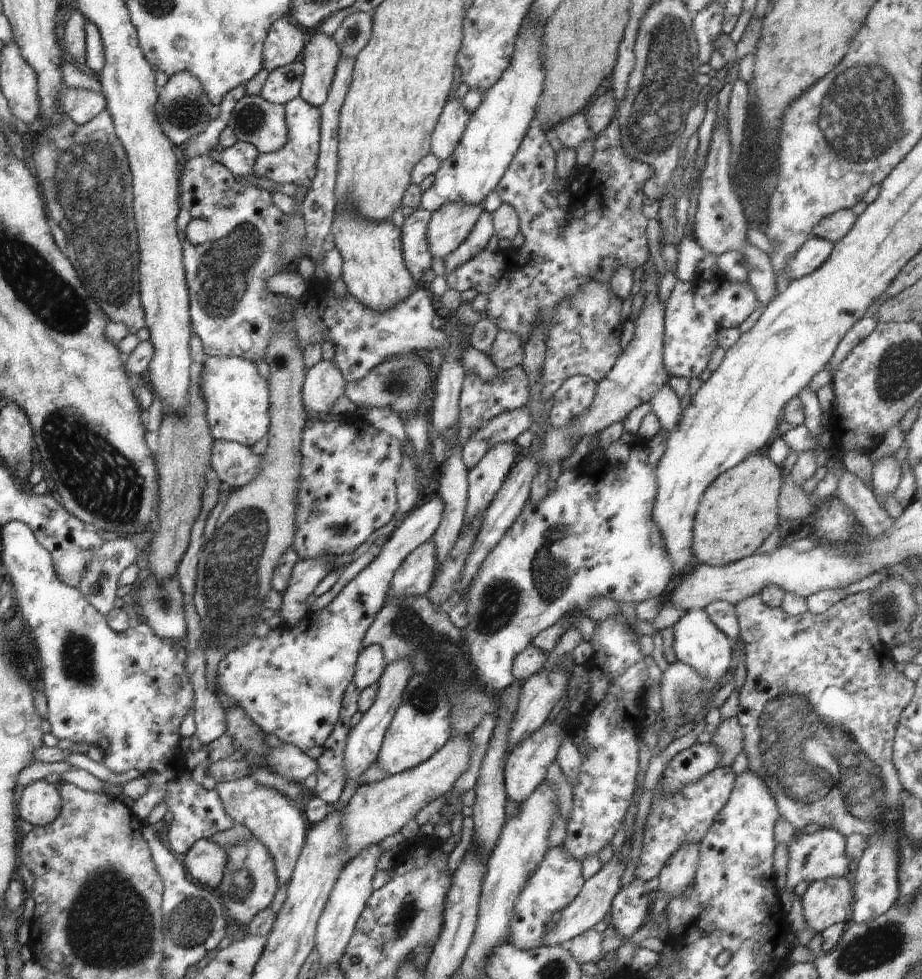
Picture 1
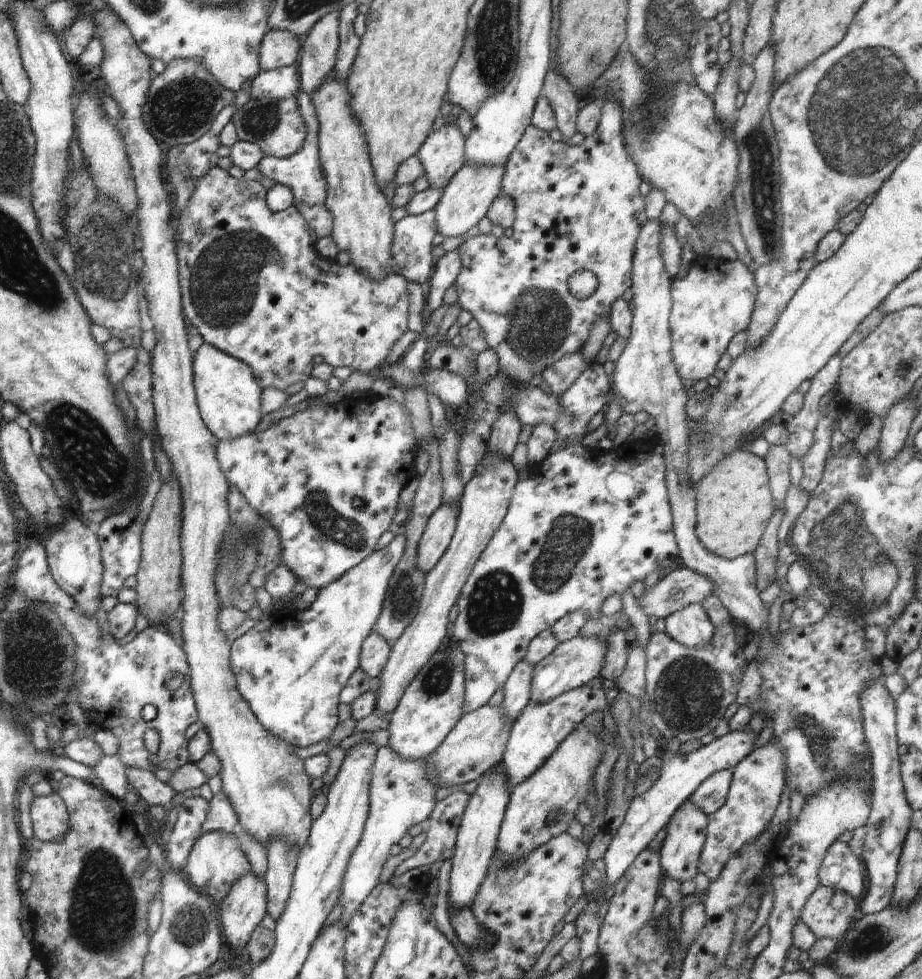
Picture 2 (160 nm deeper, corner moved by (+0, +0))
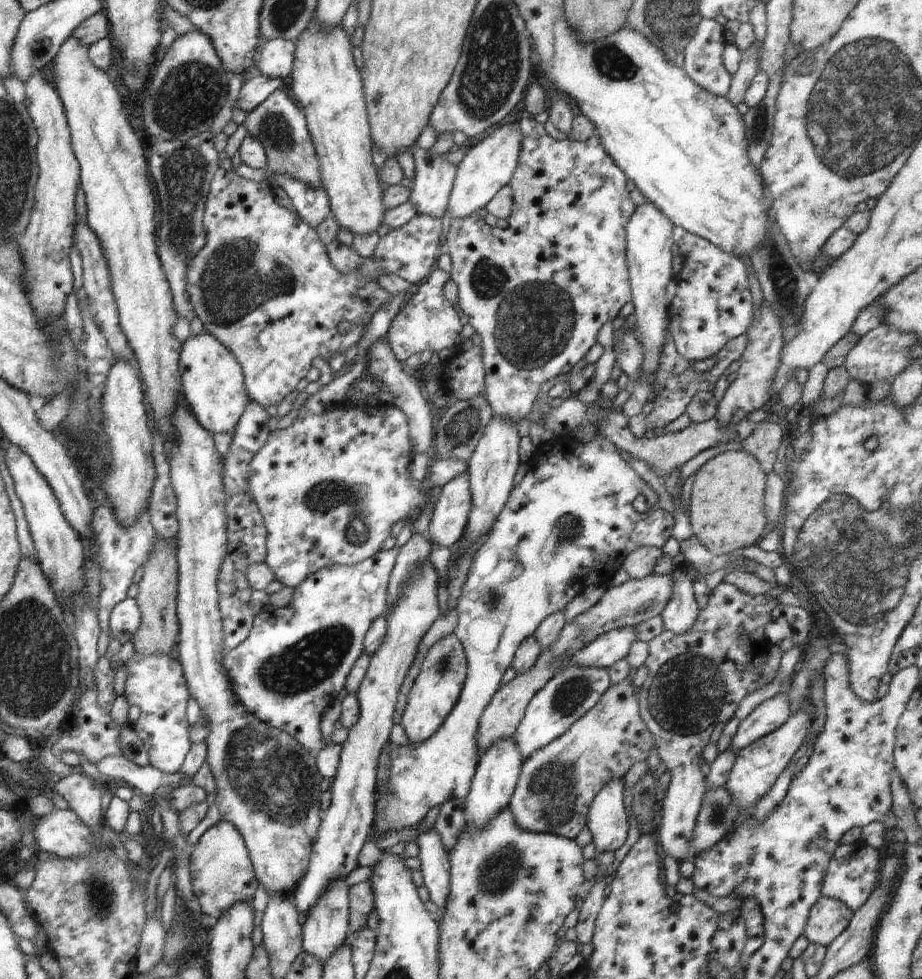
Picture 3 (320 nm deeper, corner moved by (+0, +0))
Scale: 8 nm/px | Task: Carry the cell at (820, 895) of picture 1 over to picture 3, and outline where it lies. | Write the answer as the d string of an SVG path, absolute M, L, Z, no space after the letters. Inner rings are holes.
M821 896L810 909L803 935L808 942L827 947L848 928L852 917L853 910L846 904Z

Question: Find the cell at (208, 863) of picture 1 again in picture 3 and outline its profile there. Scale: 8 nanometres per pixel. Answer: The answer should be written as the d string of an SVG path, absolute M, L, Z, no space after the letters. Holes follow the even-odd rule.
M230 821L211 826L193 846L189 856L193 893L202 912L218 920L235 903L250 903L258 888L255 870L246 843L239 830Z

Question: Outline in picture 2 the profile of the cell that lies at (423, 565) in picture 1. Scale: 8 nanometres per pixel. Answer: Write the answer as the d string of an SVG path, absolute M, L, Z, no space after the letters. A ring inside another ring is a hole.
M442 503L430 515L415 558L415 567L419 571L427 574L442 558L454 536L458 515L459 506L448 503Z

